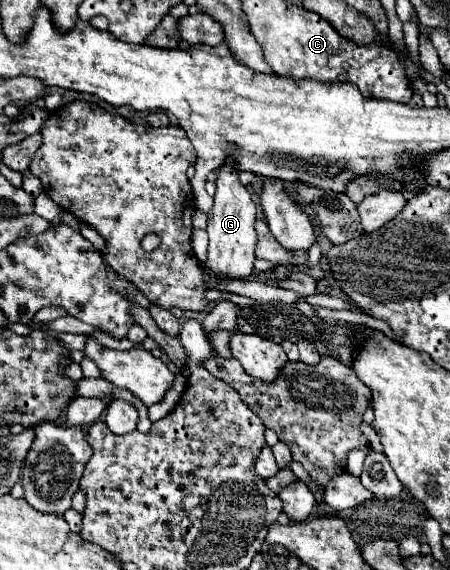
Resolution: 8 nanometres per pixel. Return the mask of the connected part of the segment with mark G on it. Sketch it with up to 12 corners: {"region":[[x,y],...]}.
{"region":[[233,161],[219,169],[205,265],[253,273],[257,207]]}

